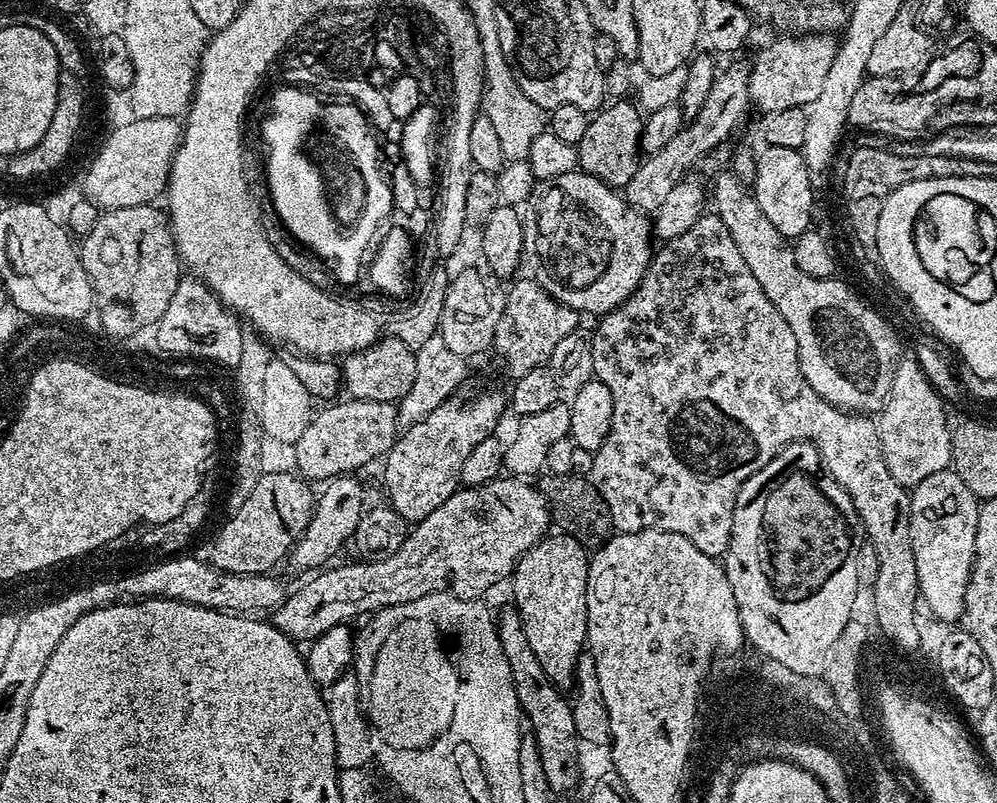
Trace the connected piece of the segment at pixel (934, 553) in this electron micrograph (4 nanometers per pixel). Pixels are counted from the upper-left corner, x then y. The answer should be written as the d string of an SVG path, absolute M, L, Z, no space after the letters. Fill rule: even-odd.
M945 470L938 474L930 474L930 478L922 478L910 492L910 542L914 546L914 566L918 566L919 599L948 626L955 625L964 614L966 586L970 582L970 574L976 557L976 539L978 538L978 514L981 501L962 482L955 470Z

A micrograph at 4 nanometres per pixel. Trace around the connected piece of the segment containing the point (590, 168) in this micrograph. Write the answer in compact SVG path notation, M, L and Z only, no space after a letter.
M620 98L612 102L614 104L609 103L603 110L597 111L589 119L586 134L582 134L582 142L578 145L579 167L613 186L628 184L642 159L645 121L642 119L641 109L635 103L632 105L627 102L627 99Z

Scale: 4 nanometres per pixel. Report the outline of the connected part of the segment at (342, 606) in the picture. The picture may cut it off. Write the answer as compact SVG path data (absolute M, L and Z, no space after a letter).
M497 478L486 484L480 484L476 487L461 487L453 496L446 498L446 502L442 502L442 506L438 506L438 510L426 514L426 518L415 521L414 527L407 533L405 540L402 542L398 550L385 557L384 559L369 559L367 562L358 562L360 564L340 564L337 568L333 566L325 567L323 570L317 571L313 580L308 580L301 586L297 592L291 591L287 599L282 601L280 605L272 609L270 613L270 623L275 628L282 630L282 634L286 634L292 640L297 642L311 642L318 639L322 634L326 634L326 630L330 630L339 624L348 624L352 622L355 616L371 614L380 611L381 608L389 608L395 604L405 604L406 602L414 602L423 596L429 596L435 592L451 592L453 596L462 598L463 600L478 600L487 597L487 592L491 590L495 584L500 584L509 579L512 573L516 571L516 563L520 561L539 540L543 540L550 528L550 513L548 510L548 500L545 498L543 491L539 487L536 488L524 478Z

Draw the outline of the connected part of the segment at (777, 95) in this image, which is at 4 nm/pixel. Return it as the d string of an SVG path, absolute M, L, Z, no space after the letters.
M816 30L811 34L800 34L804 36L788 36L785 40L776 40L773 44L768 44L764 49L761 50L760 53L756 56L756 62L752 62L750 66L750 75L748 77L748 81L750 82L750 94L752 95L751 103L753 105L756 104L761 108L761 113L767 114L770 112L777 112L778 110L790 110L791 108L804 108L808 104L814 102L815 98L817 98L818 94L822 94L822 86L826 86L826 74L830 74L830 66L834 62L834 58L836 57L836 50L838 47L837 37L832 37L835 35L829 34L824 30Z

